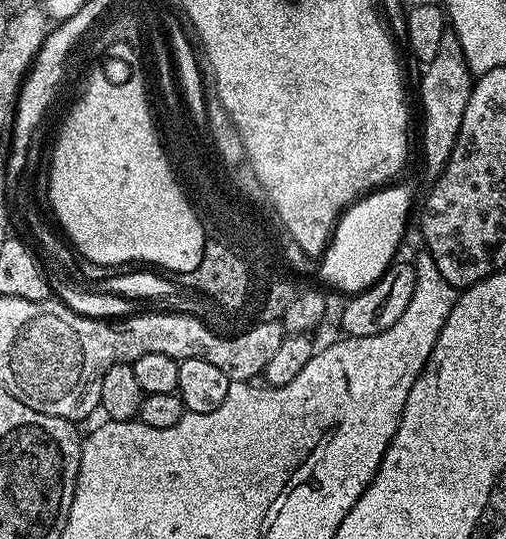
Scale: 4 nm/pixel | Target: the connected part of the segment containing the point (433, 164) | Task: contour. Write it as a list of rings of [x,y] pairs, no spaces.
[[[448,32],[441,40],[441,48],[437,48],[437,56],[422,67],[423,79],[419,82],[419,98],[423,101],[423,162],[431,176],[437,176],[445,168],[449,156],[453,152],[453,144],[457,140],[457,132],[461,132],[461,116],[465,116],[465,104],[469,104],[473,75],[467,66],[465,56],[461,52],[461,44],[453,32]]]

